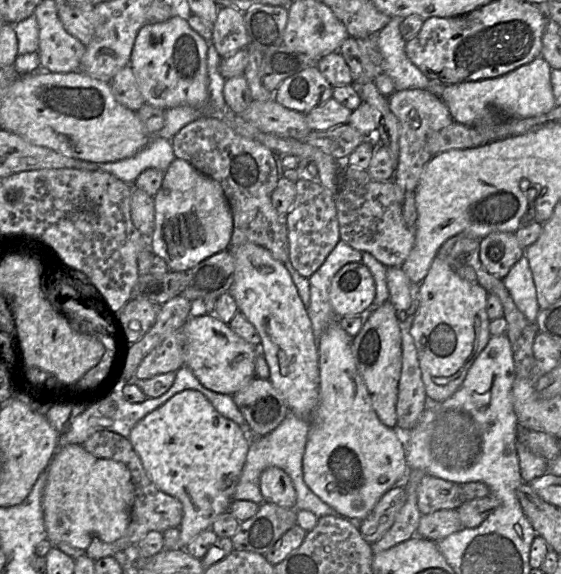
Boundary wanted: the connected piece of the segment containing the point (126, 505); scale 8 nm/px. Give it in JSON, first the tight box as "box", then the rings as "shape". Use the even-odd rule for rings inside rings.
{"box":[42,444,135,551],"shape":[[[69,444],[57,448],[47,470],[42,507],[47,539],[53,545],[66,543],[85,551],[93,539],[111,543],[126,533],[135,494],[124,463],[95,457],[82,445]]]}

